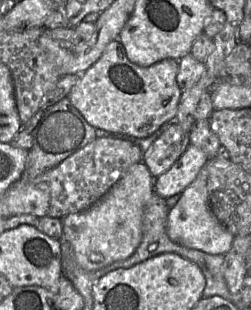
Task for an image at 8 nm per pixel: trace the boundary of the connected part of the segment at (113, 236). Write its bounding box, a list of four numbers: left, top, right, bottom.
[62,162,155,271]

